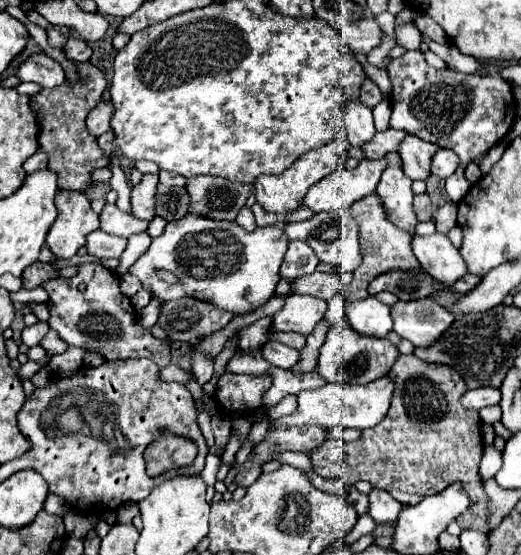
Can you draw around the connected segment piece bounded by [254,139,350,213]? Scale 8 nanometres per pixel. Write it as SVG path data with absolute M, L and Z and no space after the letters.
M336 139L324 147L312 149L308 151L304 157L300 157L290 169L286 169L282 175L274 177L274 175L260 175L256 179L256 201L258 205L262 205L262 209L266 213L292 213L296 209L300 209L300 201L304 201L304 193L316 185L316 181L324 179L326 175L330 175L332 171L336 171L342 165L344 155L348 155L348 141L346 139Z

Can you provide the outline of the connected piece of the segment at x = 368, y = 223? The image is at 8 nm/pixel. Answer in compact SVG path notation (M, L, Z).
M376 193L356 201L348 213L352 213L352 219L358 223L358 241L360 241L360 249L362 249L362 263L356 267L354 271L354 279L350 285L344 287L342 295L346 301L360 301L364 297L368 297L368 285L372 279L376 279L382 273L388 271L408 271L408 273L424 273L422 265L416 261L412 247L410 247L410 237L406 233L402 233L400 229L396 229L392 223L388 223L384 219L384 209L380 199L376 197Z

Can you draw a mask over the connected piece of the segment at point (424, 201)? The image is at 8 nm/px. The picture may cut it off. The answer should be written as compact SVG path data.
M426 193L414 197L414 209L416 209L418 221L432 221L432 213L434 213L434 209L432 209L430 197L428 197Z

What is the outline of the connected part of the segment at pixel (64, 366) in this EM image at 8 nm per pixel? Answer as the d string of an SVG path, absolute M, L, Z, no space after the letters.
M68 347L64 353L54 355L50 359L50 369L54 371L54 375L70 377L72 373L76 373L76 369L82 367L82 355L84 355L84 349Z

